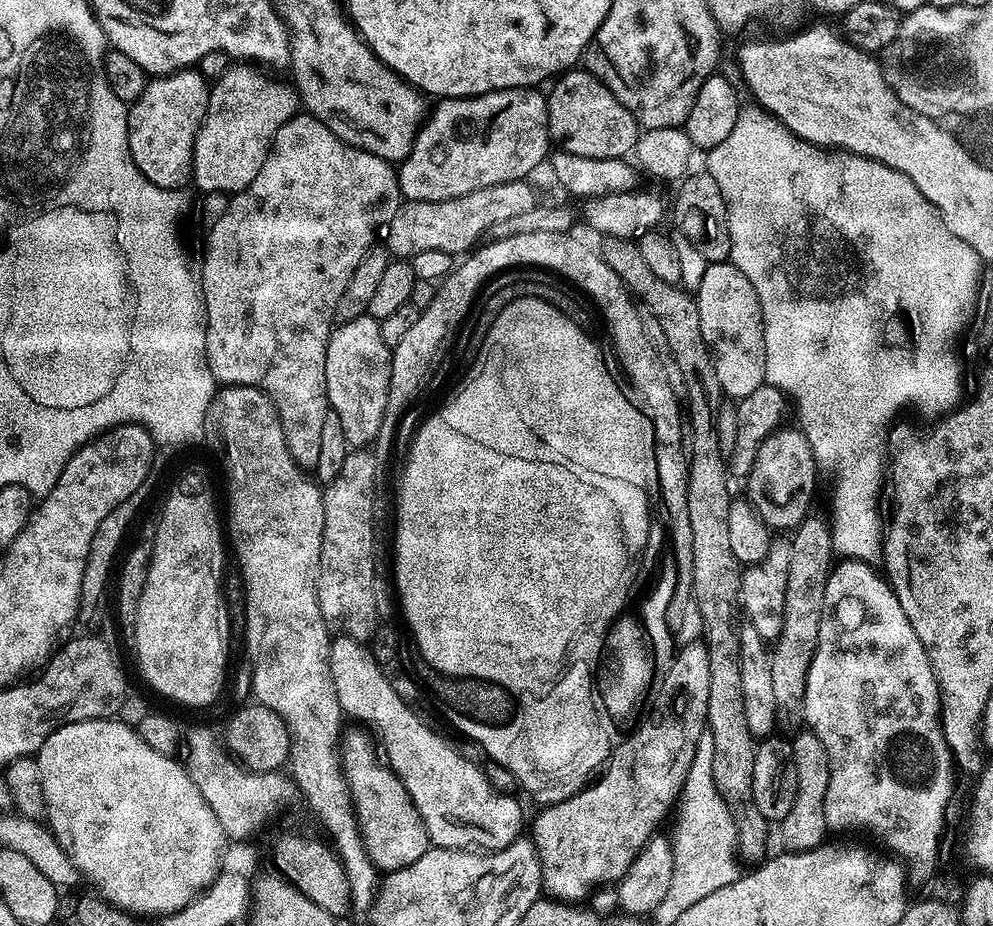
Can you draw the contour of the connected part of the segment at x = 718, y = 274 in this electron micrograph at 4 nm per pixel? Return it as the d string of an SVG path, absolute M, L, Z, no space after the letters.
M725 262L709 264L694 295L698 318L702 321L702 338L716 361L720 391L725 397L733 396L732 400L739 402L766 383L766 338L758 294L742 270Z

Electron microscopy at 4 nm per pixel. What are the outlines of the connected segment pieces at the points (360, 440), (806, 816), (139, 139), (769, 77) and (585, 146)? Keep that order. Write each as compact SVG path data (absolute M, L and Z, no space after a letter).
M362 315L353 320L337 323L326 346L326 390L328 406L338 414L342 430L346 430L346 442L353 449L364 450L377 443L376 435L386 414L386 402L390 390L390 370L392 369L392 349L382 342L380 321L373 316Z
M803 730L797 736L791 737L794 746L794 758L798 762L798 798L794 800L794 807L790 814L779 821L780 836L784 839L783 847L789 852L805 852L811 848L817 848L825 843L826 834L830 829L826 822L826 788L830 786L830 762L826 754L826 746L822 744L822 738L811 730Z
M181 70L168 76L149 79L145 92L128 109L128 141L130 154L141 174L159 188L183 189L184 183L192 180L192 155L196 145L196 135L204 121L208 109L209 81L198 70Z
M816 24L784 38L760 38L744 43L738 52L738 64L751 94L759 103L757 105L766 114L771 115L782 126L789 129L797 138L815 147L850 152L855 156L882 162L883 165L892 168L892 156L896 156L896 152L900 152L900 132L904 132L904 128L908 128L908 112L911 112L913 108L906 106L898 98L895 90L886 82L883 65L871 53L863 51L841 33L839 35L832 27L826 24Z
M587 70L576 71L563 73L551 85L552 93L547 93L548 134L551 143L559 151L579 154L581 158L619 160L627 157L635 149L636 140L642 131L640 125L630 110L626 110L626 106L614 98L612 91L598 77Z

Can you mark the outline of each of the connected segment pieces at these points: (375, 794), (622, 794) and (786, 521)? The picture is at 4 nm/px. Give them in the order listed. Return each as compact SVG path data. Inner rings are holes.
M345 735L342 740L342 759L344 761L344 776L348 779L348 785L352 790L352 801L356 806L356 817L360 823L360 833L364 839L368 853L381 873L387 874L394 870L402 870L402 866L410 866L410 862L418 862L422 854L430 847L428 831L422 822L422 814L414 806L406 786L387 763L382 762L379 755L372 753L372 748L360 736Z
M696 642L696 644L688 644L684 649L675 653L674 659L669 663L666 674L662 678L660 687L656 689L655 696L650 701L650 707L643 720L636 725L634 731L624 741L617 743L613 747L606 767L599 773L598 779L595 782L589 783L587 786L575 792L573 796L567 796L564 800L557 800L544 806L544 809L536 816L536 821L532 824L532 836L530 836L531 843L536 845L536 849L540 854L540 865L542 866L542 878L544 879L543 891L549 897L557 900L567 900L569 902L583 901L583 896L587 894L588 888L594 884L604 884L610 880L612 882L619 882L628 870L630 870L631 863L634 862L636 855L651 839L657 831L656 824L660 824L668 816L668 811L673 810L677 805L678 799L681 797L684 783L688 781L689 776L693 775L694 768L692 763L696 760L696 751L700 748L700 739L705 739L706 729L708 727L708 703L710 702L710 662L706 654L706 646L703 642Z
M803 431L774 432L764 440L750 474L746 478L746 499L769 530L788 528L795 530L809 515L812 495L816 492L816 456L812 453L813 441Z

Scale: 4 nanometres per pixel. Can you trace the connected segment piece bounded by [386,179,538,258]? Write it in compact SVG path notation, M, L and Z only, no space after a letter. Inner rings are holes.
M523 179L498 186L486 186L482 190L474 190L470 194L462 194L458 198L442 202L409 200L401 203L394 218L386 225L386 233L388 232L386 246L396 258L411 258L422 254L422 250L467 253L481 243L488 229L537 208L536 192L528 183L527 179Z

